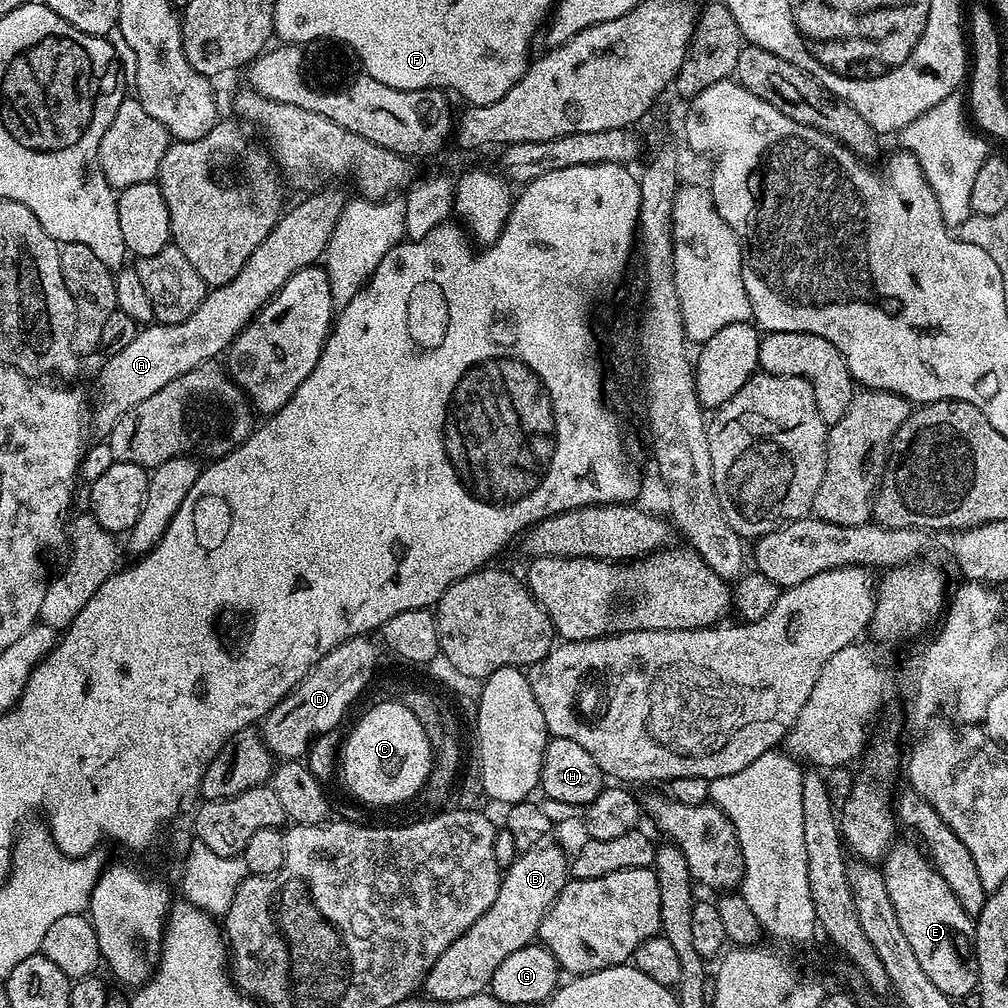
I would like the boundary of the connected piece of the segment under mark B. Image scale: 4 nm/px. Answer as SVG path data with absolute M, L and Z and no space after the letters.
M544 842L529 852L520 853L509 868L503 869L498 898L494 898L490 910L458 942L449 946L426 974L422 992L427 999L458 1002L462 998L474 998L491 985L494 970L498 970L498 965L509 954L537 939L542 918L570 879L569 857L564 857L563 850L552 843Z

